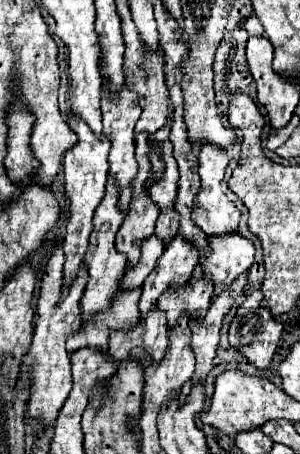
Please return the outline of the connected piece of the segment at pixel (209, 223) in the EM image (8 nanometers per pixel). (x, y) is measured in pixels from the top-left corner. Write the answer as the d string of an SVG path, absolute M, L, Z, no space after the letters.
M204 146L200 148L198 154L200 160L200 178L202 178L202 186L198 190L198 198L194 202L192 208L192 222L206 234L206 236L222 236L228 232L236 232L238 230L238 220L240 220L240 210L236 208L236 204L222 192L222 178L224 178L224 170L228 166L228 154L220 152L218 148L212 146Z

